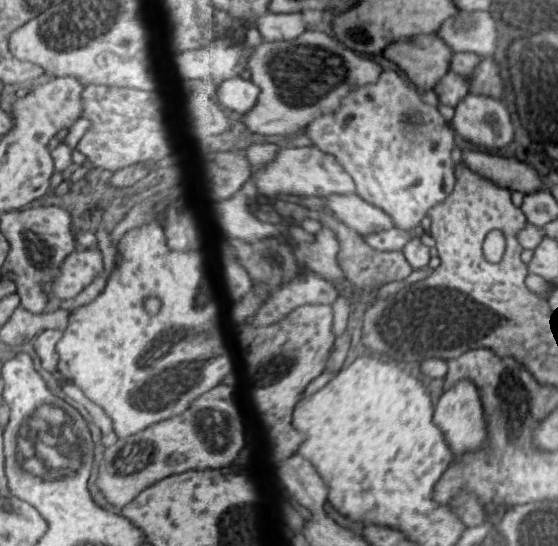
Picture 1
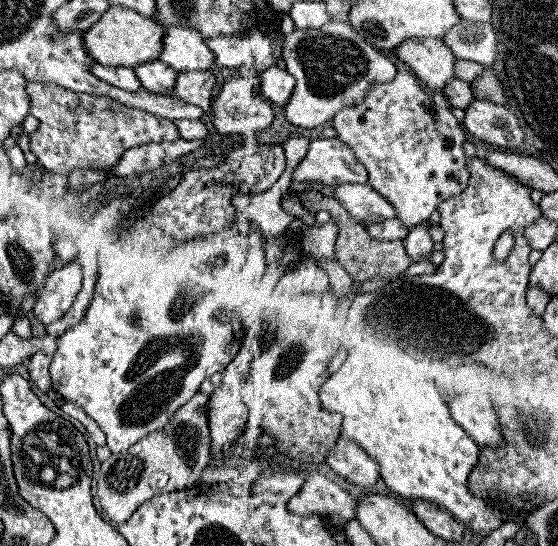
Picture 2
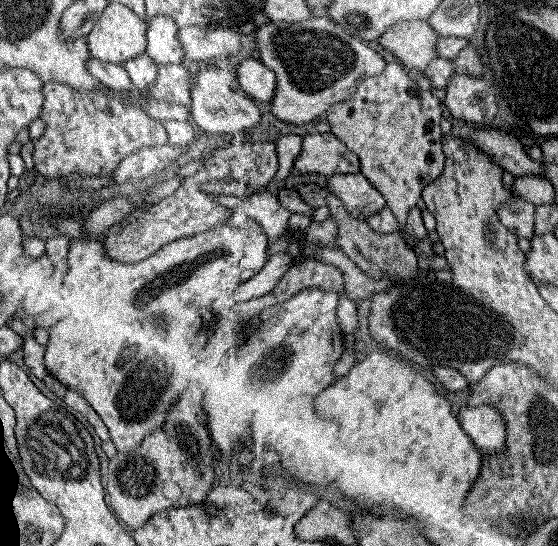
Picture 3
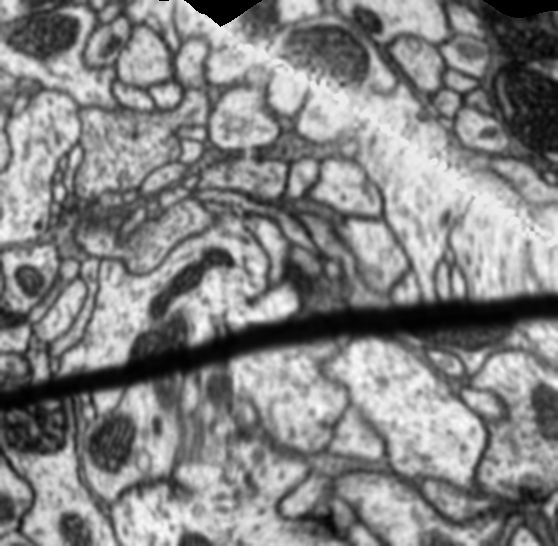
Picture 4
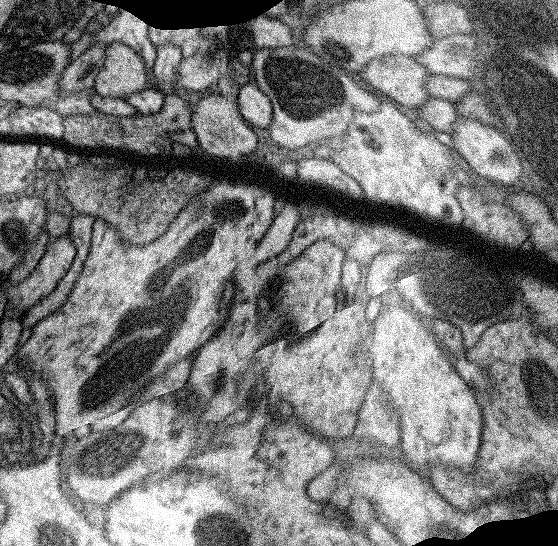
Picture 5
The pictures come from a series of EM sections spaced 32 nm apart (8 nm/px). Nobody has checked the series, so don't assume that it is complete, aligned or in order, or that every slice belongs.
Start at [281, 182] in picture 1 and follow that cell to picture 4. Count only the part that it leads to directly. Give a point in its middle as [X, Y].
[344, 186]

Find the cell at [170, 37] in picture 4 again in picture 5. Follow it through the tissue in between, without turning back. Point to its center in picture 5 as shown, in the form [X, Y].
[133, 26]

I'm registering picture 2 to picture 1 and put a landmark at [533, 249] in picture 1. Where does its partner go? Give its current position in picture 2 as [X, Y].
[542, 251]

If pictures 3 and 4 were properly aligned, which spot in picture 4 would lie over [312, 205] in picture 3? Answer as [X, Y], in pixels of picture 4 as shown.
[324, 249]

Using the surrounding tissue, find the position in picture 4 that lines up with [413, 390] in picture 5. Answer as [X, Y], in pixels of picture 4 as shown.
[405, 412]

